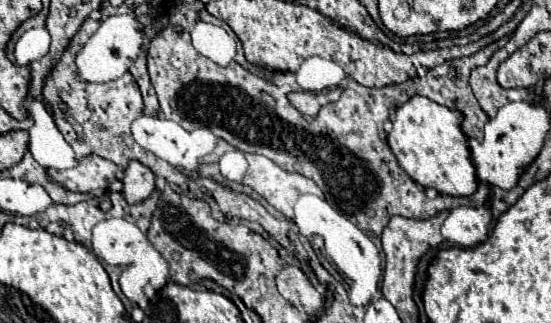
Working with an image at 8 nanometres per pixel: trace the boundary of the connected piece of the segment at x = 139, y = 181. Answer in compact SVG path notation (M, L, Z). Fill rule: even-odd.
M130 161L130 165L124 169L122 185L124 185L122 189L124 199L128 203L140 203L154 191L154 175L138 161Z

